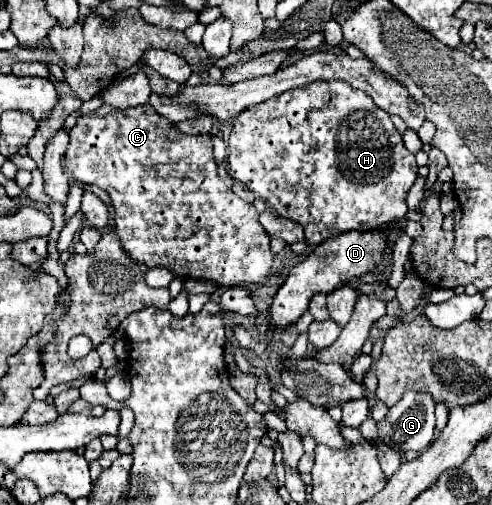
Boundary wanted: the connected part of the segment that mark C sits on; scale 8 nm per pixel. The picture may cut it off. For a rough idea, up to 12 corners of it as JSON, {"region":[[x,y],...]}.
{"region":[[149,104],[77,118],[65,168],[115,206],[123,250],[223,288],[269,234],[209,134]]}

